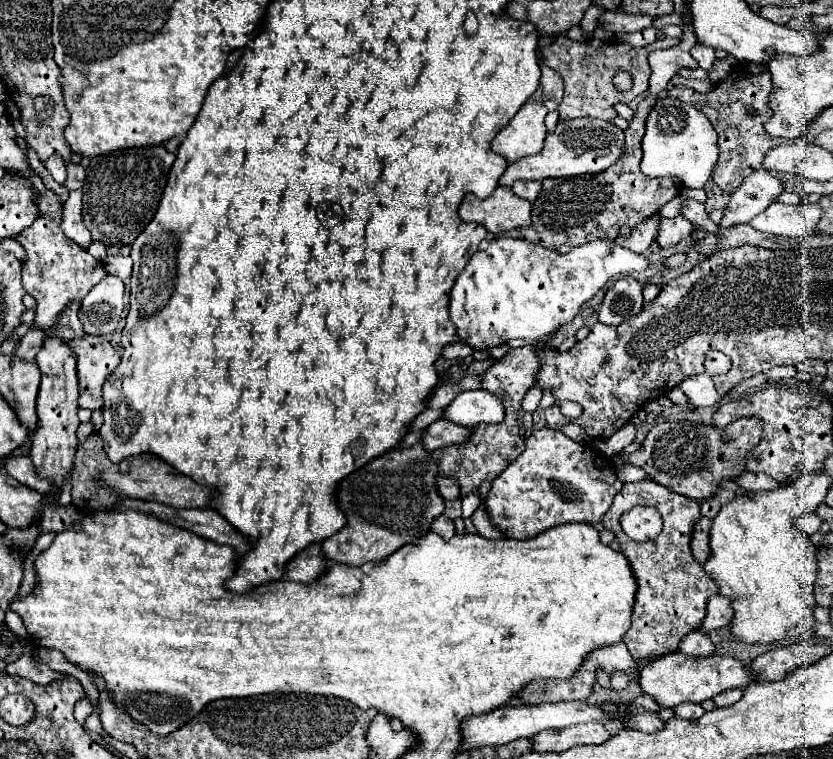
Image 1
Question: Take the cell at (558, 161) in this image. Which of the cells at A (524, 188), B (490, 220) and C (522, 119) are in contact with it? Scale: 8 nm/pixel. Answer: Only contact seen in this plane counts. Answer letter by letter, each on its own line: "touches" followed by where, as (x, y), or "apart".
A: touches (525, 180)
B: touches (505, 186)
C: touches (532, 153)

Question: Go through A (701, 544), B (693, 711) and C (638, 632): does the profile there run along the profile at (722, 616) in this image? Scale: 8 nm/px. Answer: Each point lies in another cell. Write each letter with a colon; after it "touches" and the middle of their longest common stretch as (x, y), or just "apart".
A: apart
B: apart
C: touches (705, 610)

